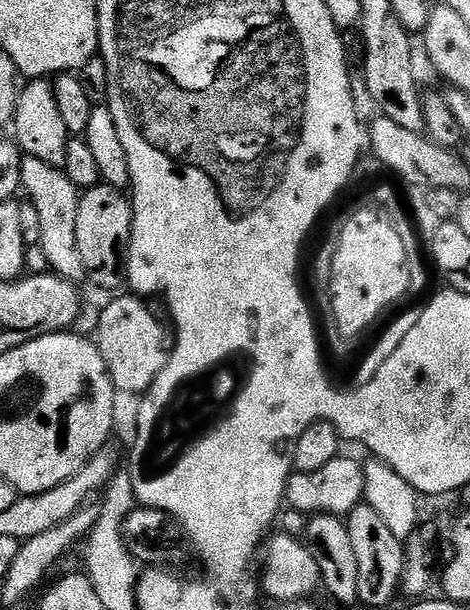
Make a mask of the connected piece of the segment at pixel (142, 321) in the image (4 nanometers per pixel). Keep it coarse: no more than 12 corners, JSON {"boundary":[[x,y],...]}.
{"boundary":[[145,299],[98,316],[98,352],[119,393],[144,394],[168,340]]}

